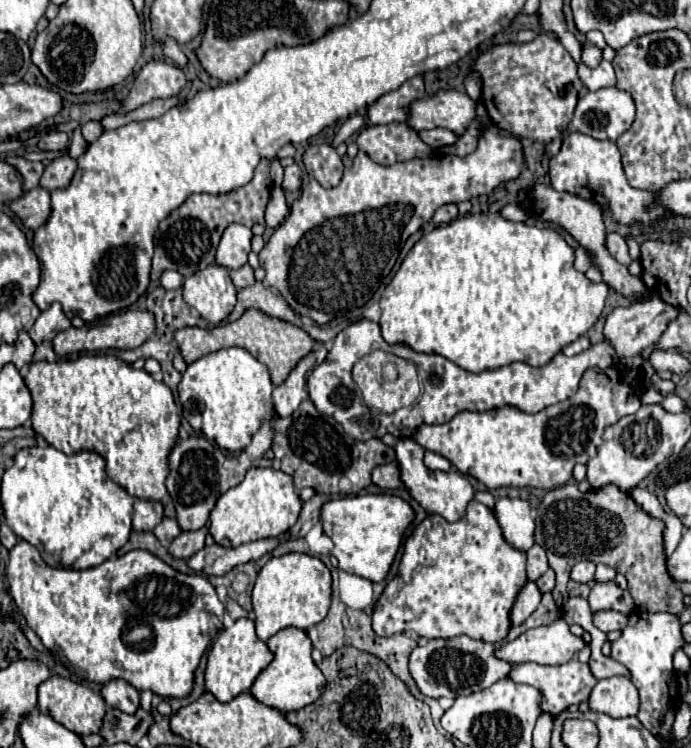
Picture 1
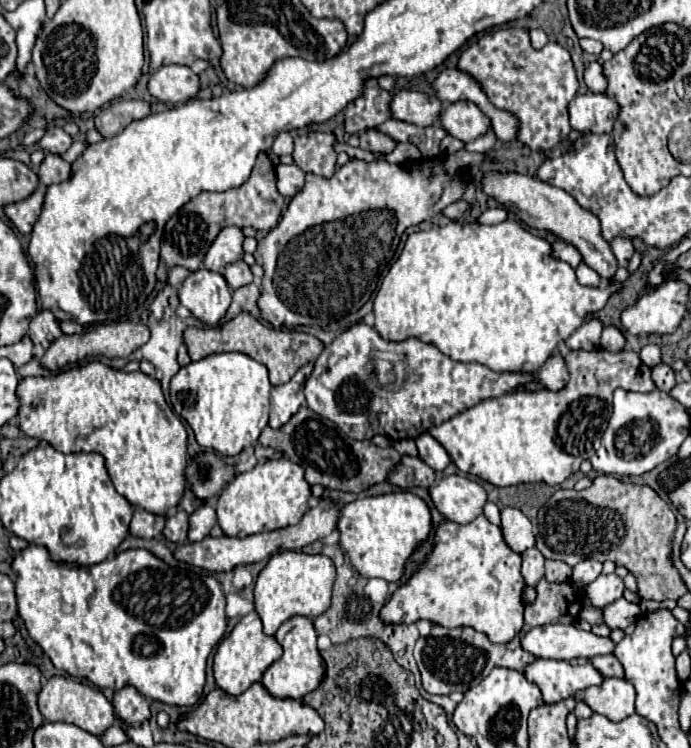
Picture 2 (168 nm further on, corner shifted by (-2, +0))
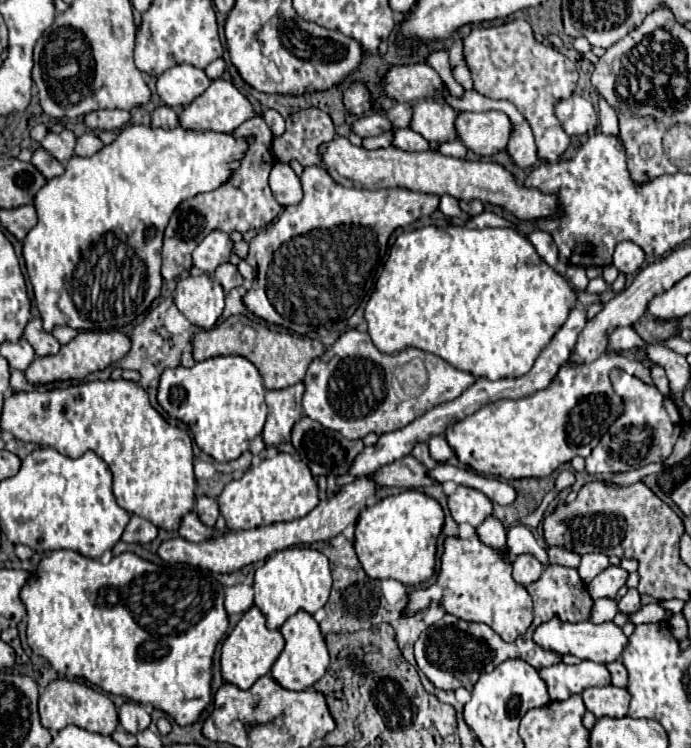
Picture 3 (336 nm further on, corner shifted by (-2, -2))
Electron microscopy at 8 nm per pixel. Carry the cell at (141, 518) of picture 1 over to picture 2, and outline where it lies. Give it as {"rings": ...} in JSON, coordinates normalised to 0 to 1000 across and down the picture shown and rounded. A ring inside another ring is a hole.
{"rings":[[[197,679],[194,693],[188,698],[188,714],[203,717],[203,719],[226,719],[234,711],[237,701],[240,701],[237,690]]]}

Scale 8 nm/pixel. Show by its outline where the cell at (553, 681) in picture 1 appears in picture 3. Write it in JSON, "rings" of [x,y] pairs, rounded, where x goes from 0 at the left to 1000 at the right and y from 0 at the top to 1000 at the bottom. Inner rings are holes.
{"rings":[[[842,882],[839,888],[802,888],[781,896],[781,904],[793,914],[796,936],[819,936],[831,928],[842,928],[842,922],[857,917],[880,917],[883,898],[874,888]]]}

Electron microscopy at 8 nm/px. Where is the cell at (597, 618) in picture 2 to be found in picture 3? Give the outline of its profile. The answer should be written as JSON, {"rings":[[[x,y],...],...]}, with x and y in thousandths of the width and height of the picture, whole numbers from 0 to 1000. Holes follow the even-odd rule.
{"rings":[[[871,799],[871,802],[863,802],[860,805],[860,813],[857,813],[857,832],[860,834],[871,834],[871,832],[883,832],[883,829],[889,829],[889,824],[891,824],[891,818],[894,818],[894,807],[883,799],[883,802],[877,802],[877,799]]]}

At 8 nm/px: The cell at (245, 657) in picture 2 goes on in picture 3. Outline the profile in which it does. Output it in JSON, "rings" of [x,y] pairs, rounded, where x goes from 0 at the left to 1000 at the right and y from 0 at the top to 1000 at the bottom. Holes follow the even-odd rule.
{"rings":[[[365,810],[321,861],[318,888],[321,888],[324,909],[350,922],[359,922],[376,904],[385,904],[391,898],[391,893],[399,885],[399,880],[405,877],[408,866],[411,866],[411,853],[405,848],[405,842],[388,842],[382,821],[370,810]]]}

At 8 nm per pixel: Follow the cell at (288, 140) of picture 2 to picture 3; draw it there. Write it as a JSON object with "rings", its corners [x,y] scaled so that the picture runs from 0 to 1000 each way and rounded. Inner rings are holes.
{"rings":[[[385,147],[382,152],[379,152],[379,158],[385,160],[385,166],[391,168],[391,174],[394,174],[394,179],[397,182],[405,182],[408,176],[411,176],[411,158],[399,150],[399,147]]]}

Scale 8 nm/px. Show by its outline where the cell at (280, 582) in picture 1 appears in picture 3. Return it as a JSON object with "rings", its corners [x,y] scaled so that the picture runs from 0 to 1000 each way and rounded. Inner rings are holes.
{"rings":[[[443,730],[411,733],[388,743],[385,751],[370,762],[368,810],[373,810],[385,824],[388,840],[405,840],[411,829],[428,821],[431,816],[443,816],[449,821],[463,816],[478,797],[478,786],[480,786],[480,767],[478,767],[475,746],[463,735]]]}

